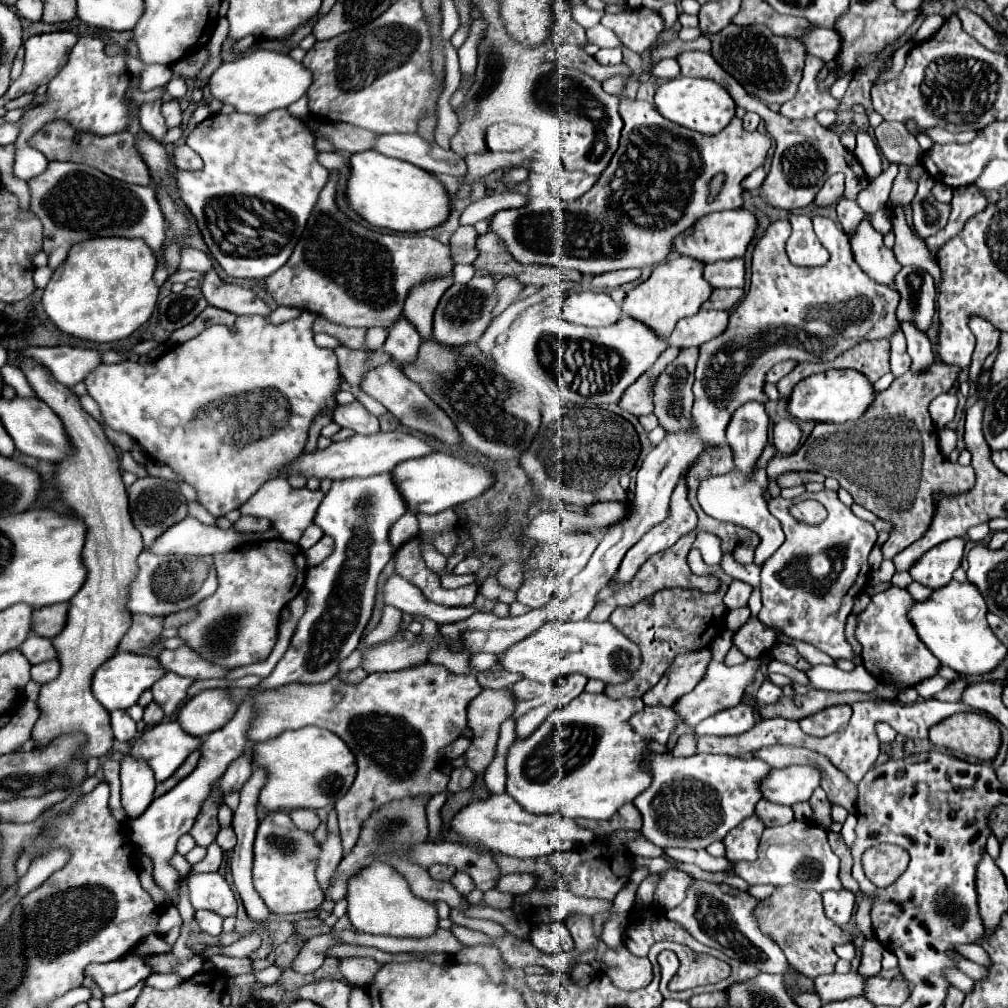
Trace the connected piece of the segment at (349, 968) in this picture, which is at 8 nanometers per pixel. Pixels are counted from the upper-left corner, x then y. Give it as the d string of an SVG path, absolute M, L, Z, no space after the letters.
M343 957L339 959L339 971L345 981L355 987L367 987L373 981L373 975L379 971L379 963L371 957Z

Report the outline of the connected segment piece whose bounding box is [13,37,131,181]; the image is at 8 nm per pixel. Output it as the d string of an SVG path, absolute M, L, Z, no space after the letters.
M81 37L73 51L69 53L67 65L49 81L47 85L47 99L37 105L35 109L25 111L21 117L21 135L15 141L15 167L13 173L27 181L33 177L27 177L29 173L39 175L48 166L48 160L37 149L29 145L29 139L43 129L43 125L51 121L67 121L75 131L79 133L95 133L95 135L113 135L121 133L129 127L129 101L125 99L125 91L129 85L129 71L125 63L127 51L121 49L117 55L105 53L105 43L99 37Z

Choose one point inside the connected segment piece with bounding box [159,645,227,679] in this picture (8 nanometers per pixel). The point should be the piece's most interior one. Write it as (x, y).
(184, 661)

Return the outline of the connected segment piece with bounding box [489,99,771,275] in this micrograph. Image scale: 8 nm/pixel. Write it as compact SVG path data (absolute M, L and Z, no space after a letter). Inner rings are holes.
M621 99L619 113L625 121L619 149L609 167L597 179L595 187L591 187L591 191L587 191L579 201L571 201L561 207L561 201L555 197L537 197L519 209L505 209L491 217L491 231L497 233L515 261L577 269L583 275L597 275L629 267L643 269L663 263L673 251L673 239L693 227L697 219L715 211L739 209L743 205L745 189L741 183L765 163L767 151L771 147L771 139L767 135L759 131L745 131L741 127L741 119L737 117L733 117L729 127L717 135L701 135L665 119L647 101ZM719 173L725 175L723 187L715 199L709 201L711 179Z

